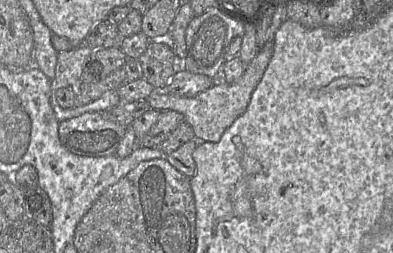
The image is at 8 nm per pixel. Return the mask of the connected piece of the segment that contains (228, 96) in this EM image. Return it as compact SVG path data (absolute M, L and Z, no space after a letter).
M277 30L272 33L272 41L266 41L259 49L256 57L247 65L242 77L233 84L223 81L215 81L208 90L198 95L186 98L164 92L163 89L154 89L154 92L147 98L151 109L164 112L176 111L184 116L184 122L189 124L199 142L218 142L225 130L240 117L247 109L251 95L259 84L273 53L274 38Z

